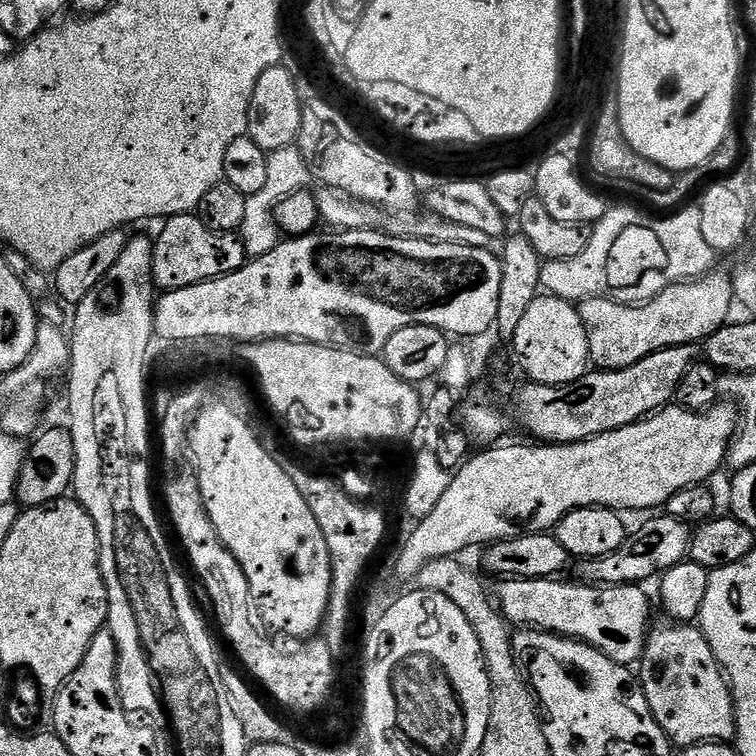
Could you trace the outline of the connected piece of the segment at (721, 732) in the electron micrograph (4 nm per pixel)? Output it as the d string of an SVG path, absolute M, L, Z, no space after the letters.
M684 622L667 626L649 631L644 654L638 661L638 679L658 726L676 746L731 741L736 735L732 690L704 633Z

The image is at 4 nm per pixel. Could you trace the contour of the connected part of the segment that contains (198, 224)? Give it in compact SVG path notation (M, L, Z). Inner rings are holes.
M199 215L173 216L165 219L163 224L164 229L160 237L155 237L152 249L152 278L157 289L194 286L200 281L236 272L246 263L246 253L239 239L210 230L201 222Z

